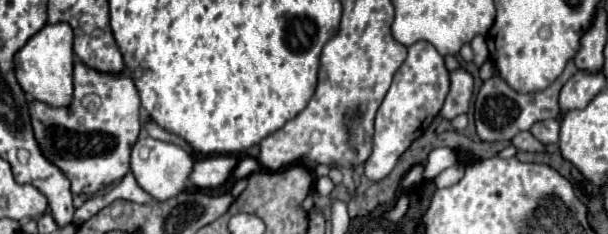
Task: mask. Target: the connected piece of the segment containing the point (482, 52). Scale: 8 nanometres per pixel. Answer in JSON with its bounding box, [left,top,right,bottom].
[470,35,490,68]

